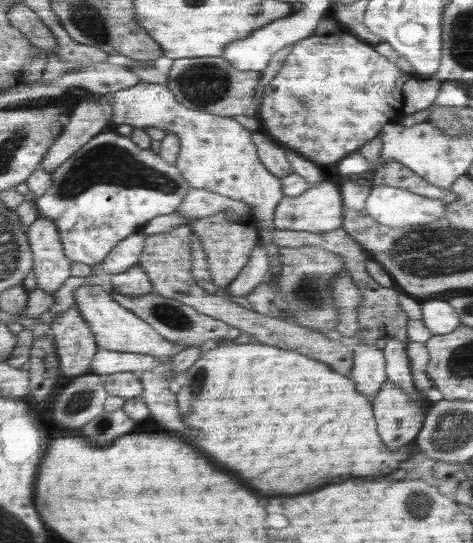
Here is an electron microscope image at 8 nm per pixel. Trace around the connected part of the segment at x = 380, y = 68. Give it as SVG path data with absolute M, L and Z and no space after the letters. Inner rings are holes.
M313 34L293 45L279 72L266 84L257 118L267 136L279 146L295 150L319 164L333 164L355 153L360 146L379 136L386 124L399 118L404 103L403 85L411 78L412 73L402 72L397 63L386 59L373 45L355 35Z

